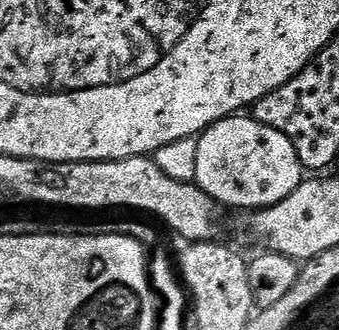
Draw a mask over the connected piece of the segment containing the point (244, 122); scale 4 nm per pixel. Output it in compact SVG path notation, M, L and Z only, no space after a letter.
M235 114L218 120L197 141L193 183L227 209L267 208L288 198L303 182L304 169L292 142L280 130L272 130L272 126L264 126L249 115Z

